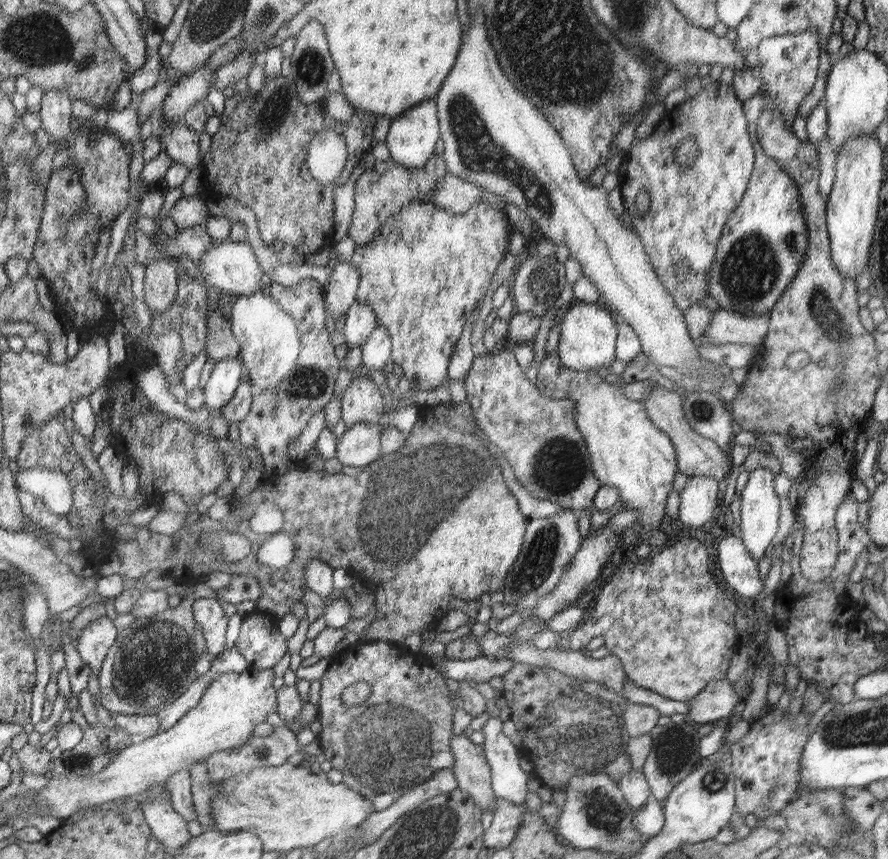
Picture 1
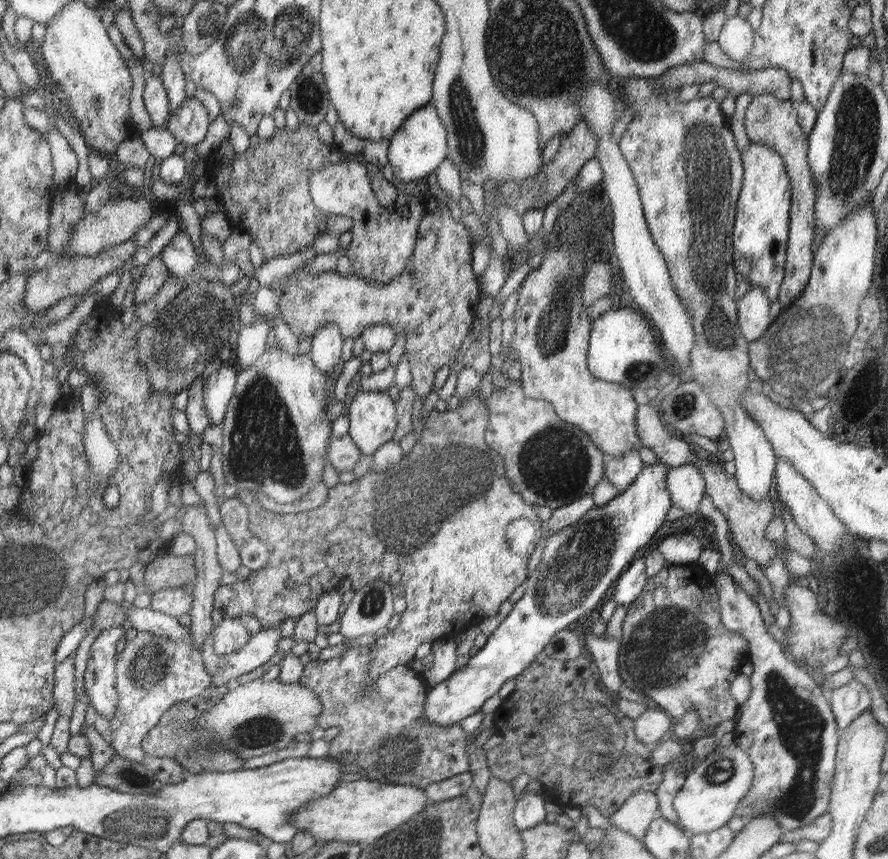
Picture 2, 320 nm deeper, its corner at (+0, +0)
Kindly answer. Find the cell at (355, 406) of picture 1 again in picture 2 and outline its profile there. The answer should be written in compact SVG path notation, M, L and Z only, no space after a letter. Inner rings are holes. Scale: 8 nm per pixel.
M363 389L358 391L348 408L348 418L350 419L348 436L361 454L374 454L380 446L393 440L398 429L397 408L394 408L394 400L386 391L368 392Z

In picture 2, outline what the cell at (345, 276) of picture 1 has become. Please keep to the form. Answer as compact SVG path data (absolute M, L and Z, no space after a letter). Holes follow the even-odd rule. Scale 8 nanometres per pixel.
M335 324L320 327L312 335L311 359L316 368L325 375L330 375L340 362L344 338Z

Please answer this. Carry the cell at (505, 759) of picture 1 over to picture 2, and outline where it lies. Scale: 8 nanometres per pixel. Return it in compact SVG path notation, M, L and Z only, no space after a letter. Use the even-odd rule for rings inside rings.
M523 791L520 799L515 801L513 822L519 831L534 828L544 822L546 817L545 799L541 793Z

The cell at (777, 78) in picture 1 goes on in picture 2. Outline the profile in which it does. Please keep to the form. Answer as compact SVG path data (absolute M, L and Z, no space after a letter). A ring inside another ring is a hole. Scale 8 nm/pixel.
M740 94L732 98L734 102L734 114L729 117L729 127L732 131L734 140L736 141L738 150L740 150L740 156L743 162L743 179L742 186L740 190L740 195L737 203L737 212L736 212L736 224L734 224L734 244L733 244L733 260L735 266L735 272L738 274L742 274L742 280L748 280L752 287L760 287L763 288L763 291L766 292L767 297L773 301L776 298L779 298L781 292L781 285L783 284L785 279L785 265L786 265L786 249L787 249L787 241L789 238L789 213L791 210L791 193L790 193L790 183L789 183L789 174L786 174L784 159L780 158L780 155L774 149L770 148L766 145L761 145L755 143L748 135L748 132L745 130L745 112L748 108L750 101L753 100L753 95L751 94Z

